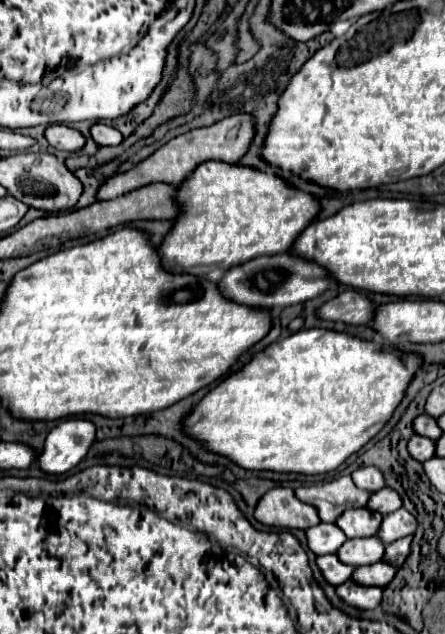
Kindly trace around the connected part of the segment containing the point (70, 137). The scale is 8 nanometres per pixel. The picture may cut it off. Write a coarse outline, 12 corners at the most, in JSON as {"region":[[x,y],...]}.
{"region":[[68,125],[46,127],[44,137],[54,149],[78,151],[86,141]]}

